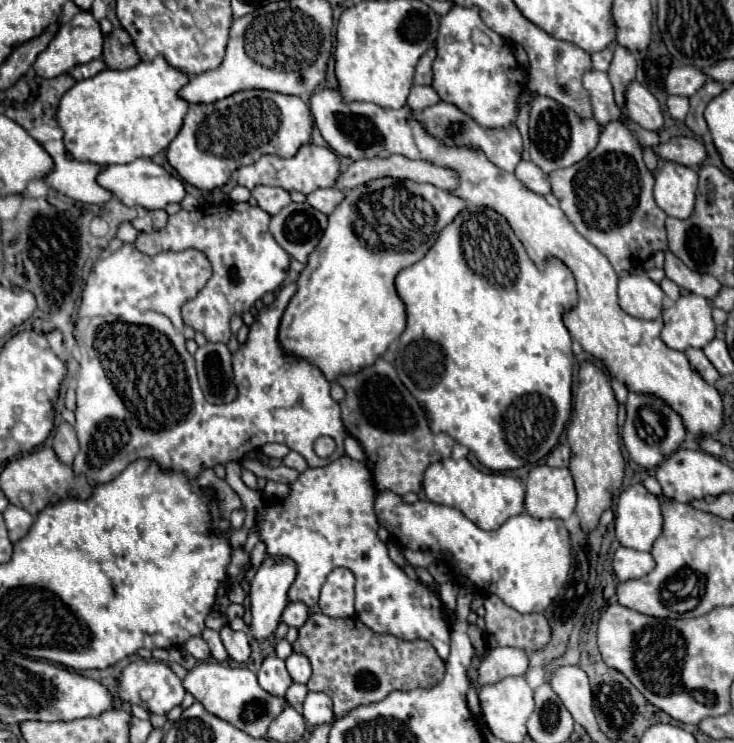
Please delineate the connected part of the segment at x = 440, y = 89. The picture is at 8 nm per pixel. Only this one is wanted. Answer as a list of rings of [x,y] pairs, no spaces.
[[[453,5],[447,15],[439,21],[439,37],[435,41],[437,59],[433,61],[433,89],[441,101],[457,105],[469,117],[473,117],[481,127],[507,127],[517,119],[517,97],[525,89],[525,73],[517,65],[509,45],[501,35],[485,27],[479,7],[459,7]]]

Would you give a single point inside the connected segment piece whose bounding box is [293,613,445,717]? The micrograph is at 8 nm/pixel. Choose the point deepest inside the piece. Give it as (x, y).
(359, 668)

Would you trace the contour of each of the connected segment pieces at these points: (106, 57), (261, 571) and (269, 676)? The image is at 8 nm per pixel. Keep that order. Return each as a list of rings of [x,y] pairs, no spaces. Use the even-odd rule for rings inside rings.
[[[123,29],[105,37],[103,61],[105,61],[107,69],[117,69],[117,71],[135,67],[139,63],[139,55],[137,55],[129,35]]]
[[[263,559],[261,567],[257,569],[255,577],[251,579],[251,637],[267,639],[275,633],[281,613],[289,603],[289,587],[297,577],[297,565],[291,559]]]
[[[279,657],[265,659],[257,677],[259,677],[259,685],[277,697],[283,697],[287,687],[293,683],[287,669],[285,669],[285,661]]]

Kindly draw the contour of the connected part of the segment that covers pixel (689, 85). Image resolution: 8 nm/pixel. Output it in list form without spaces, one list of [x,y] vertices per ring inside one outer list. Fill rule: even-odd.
[[[677,67],[671,69],[665,77],[665,89],[669,95],[695,95],[707,81],[707,75],[695,67]]]

